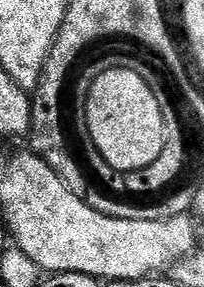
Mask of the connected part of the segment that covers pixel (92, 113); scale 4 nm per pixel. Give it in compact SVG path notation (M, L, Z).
M102 69L100 73L89 86L89 99L83 110L83 117L89 125L88 141L99 148L103 160L111 164L113 171L122 175L155 164L155 160L159 160L159 152L163 152L165 139L163 112L159 112L159 100L155 100L155 92L147 88L139 72Z

